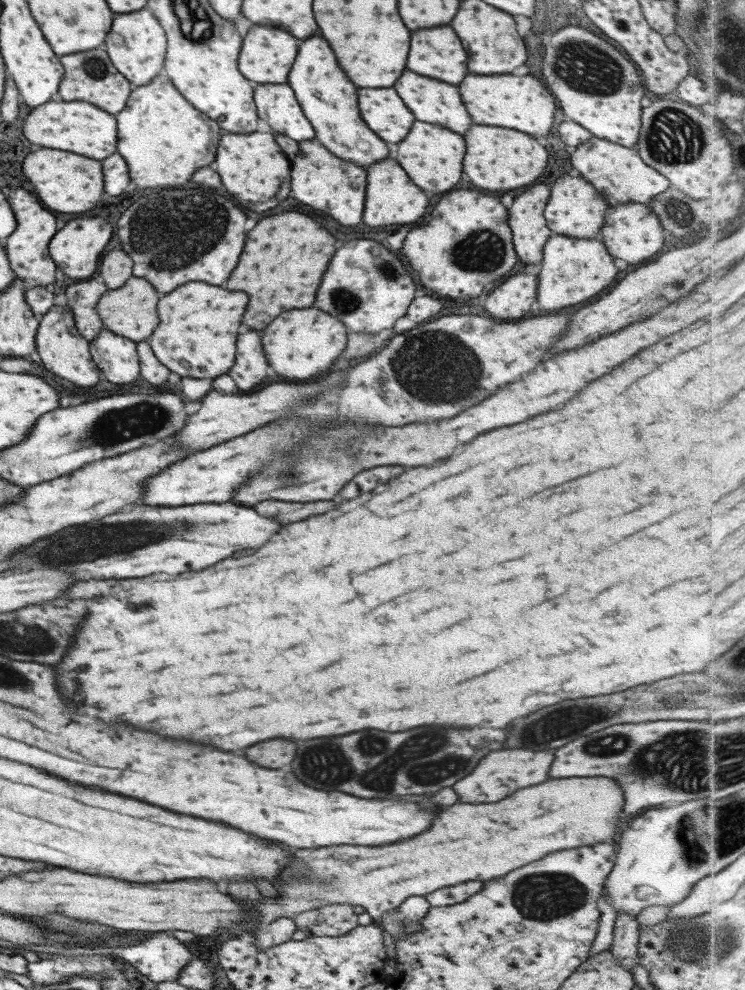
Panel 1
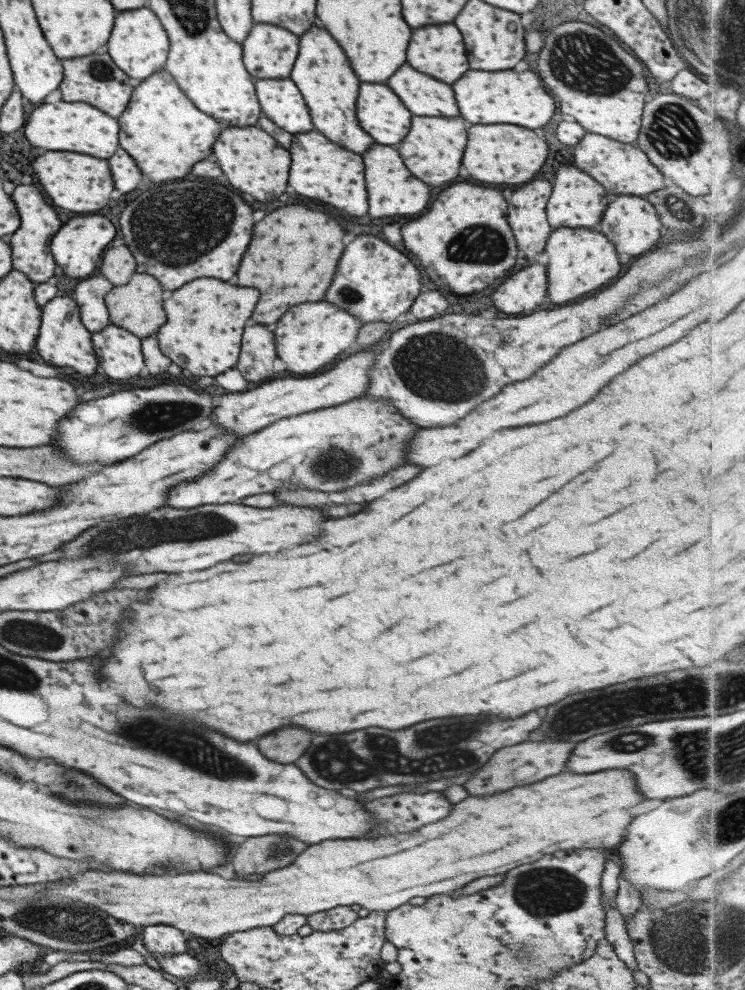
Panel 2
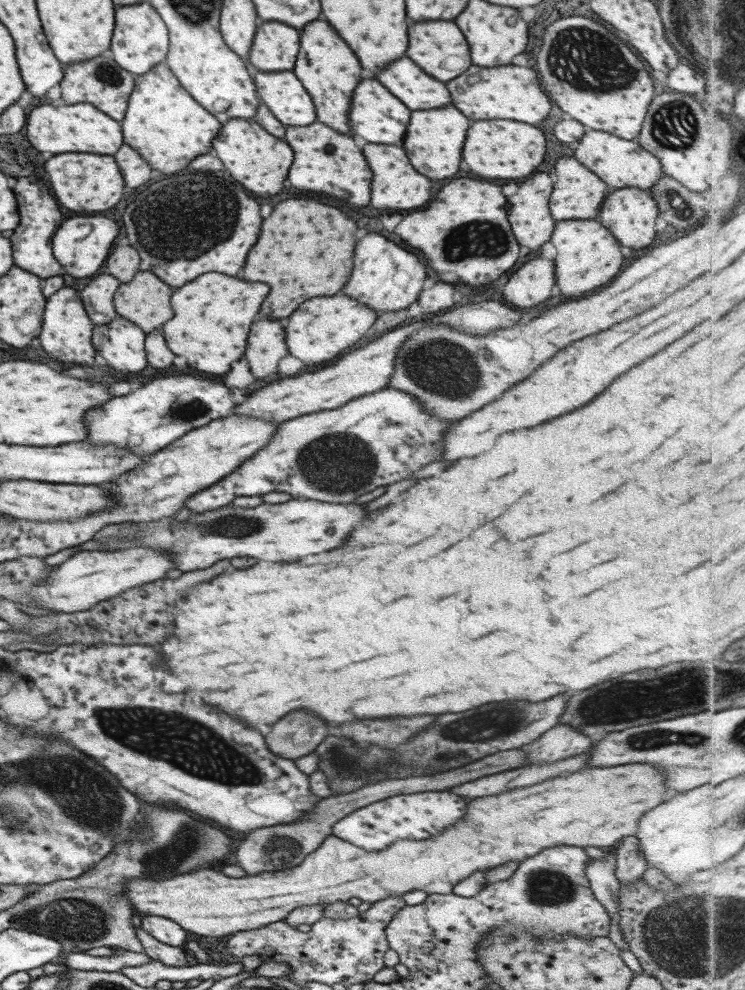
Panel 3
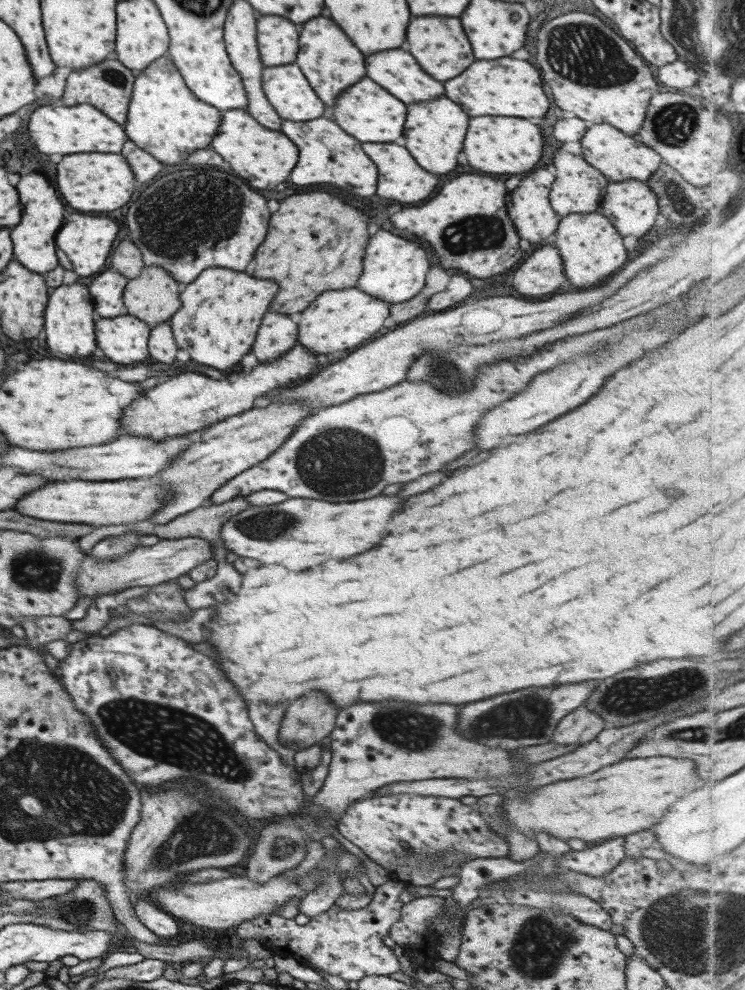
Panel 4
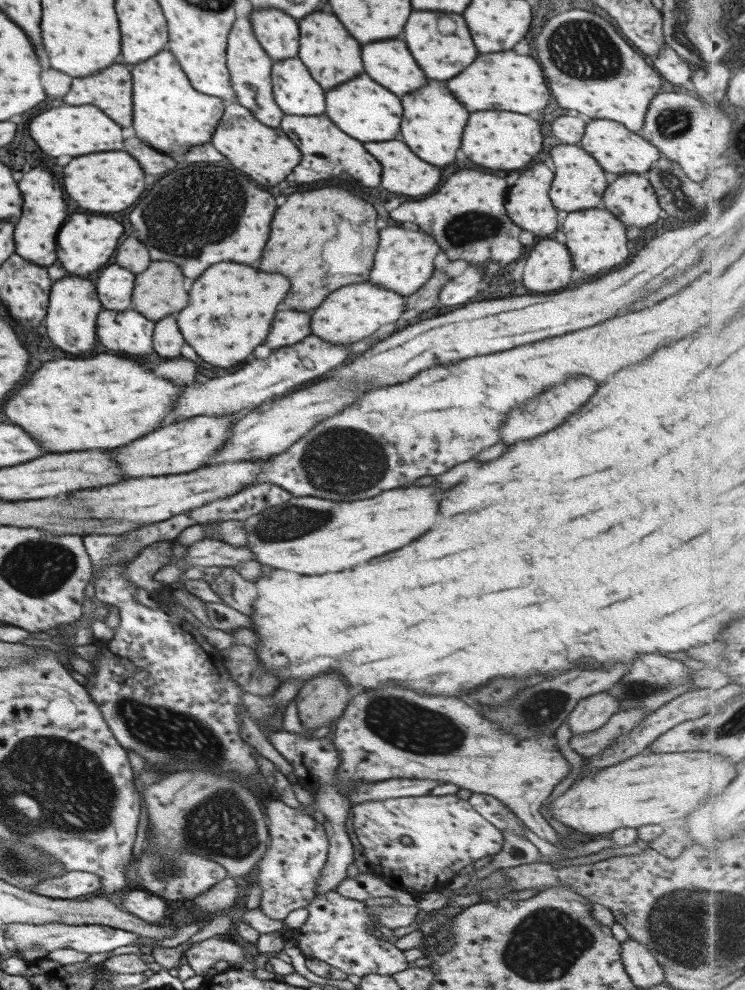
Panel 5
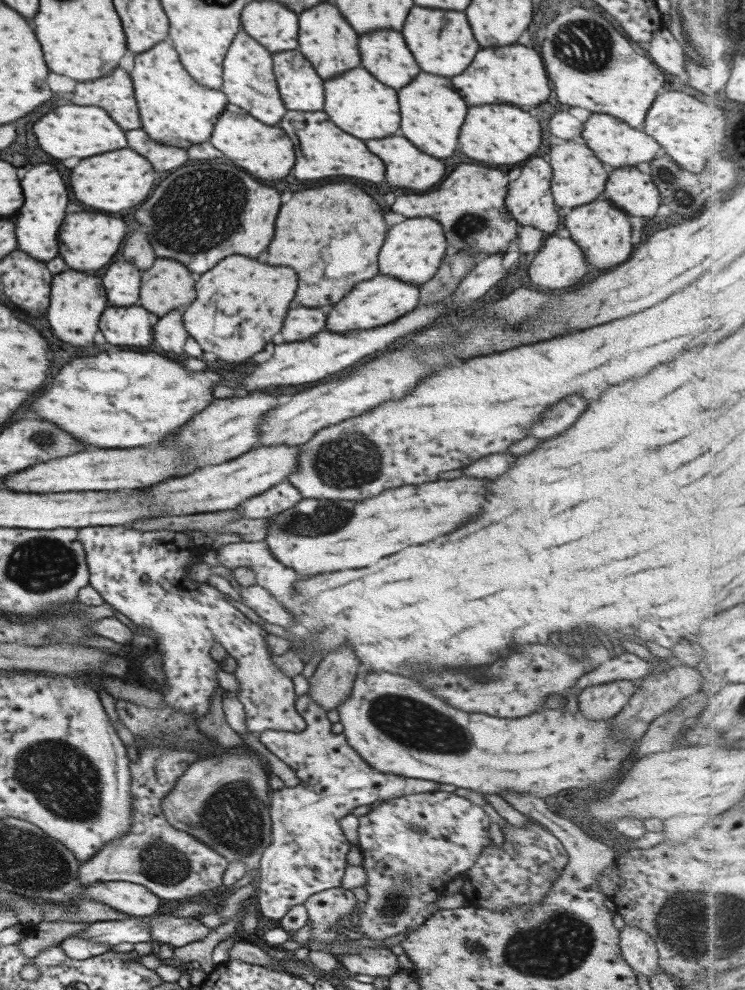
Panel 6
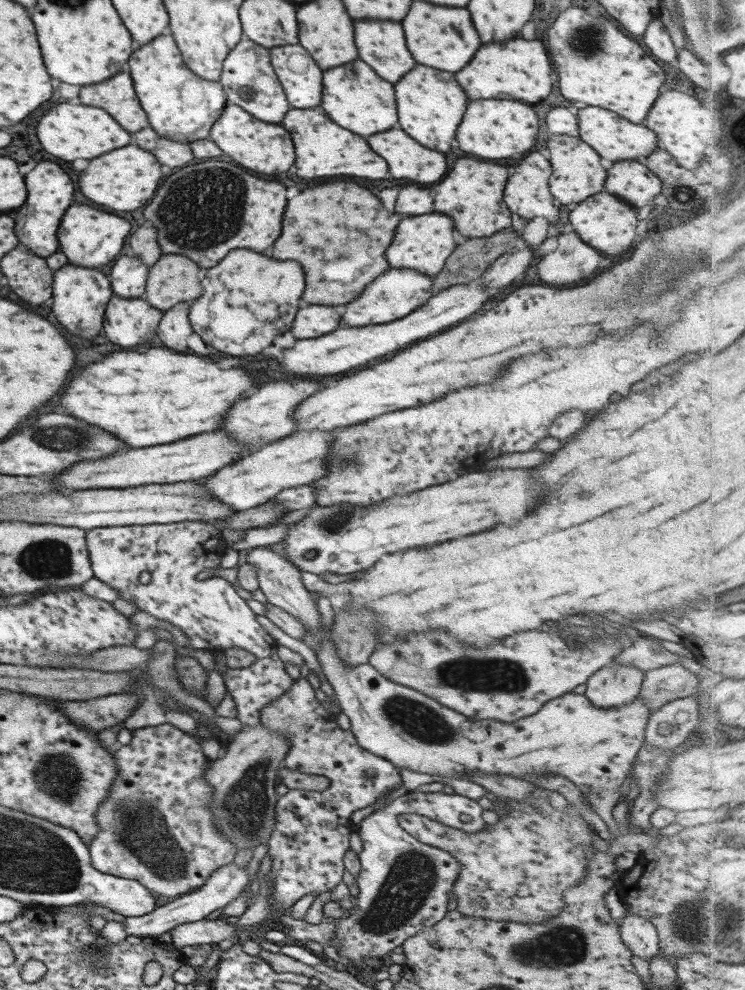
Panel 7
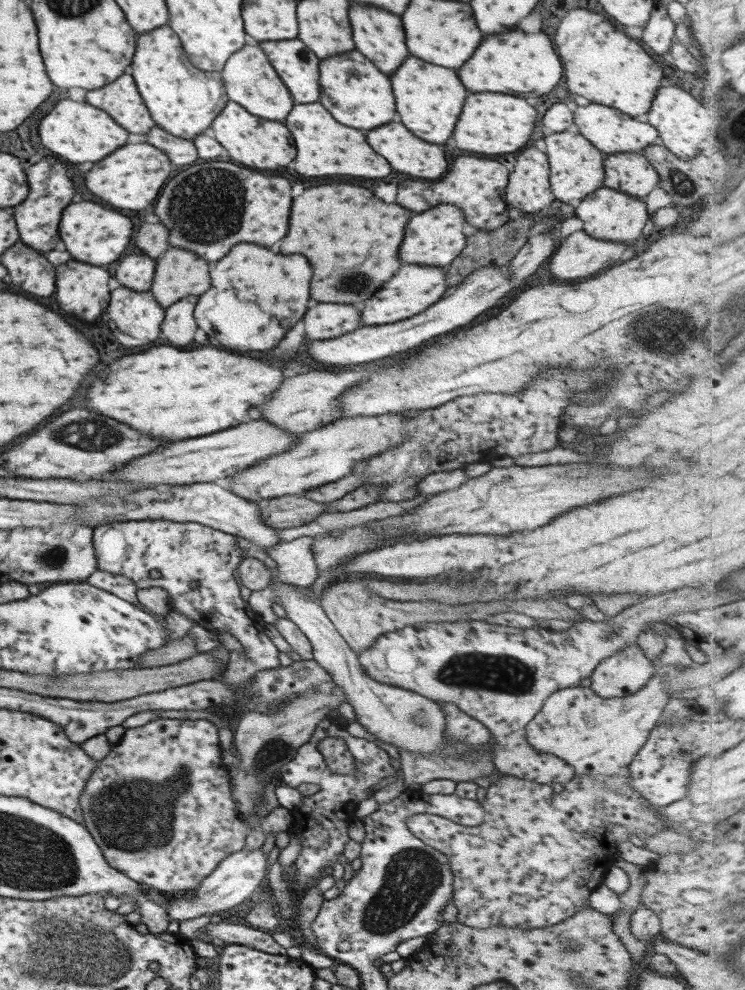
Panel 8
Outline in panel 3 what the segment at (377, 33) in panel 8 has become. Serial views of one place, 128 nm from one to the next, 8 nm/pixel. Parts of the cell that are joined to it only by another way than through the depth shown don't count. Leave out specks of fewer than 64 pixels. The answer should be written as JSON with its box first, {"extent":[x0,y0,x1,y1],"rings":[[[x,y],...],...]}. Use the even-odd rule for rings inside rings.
{"extent":[375,58,449,110],"rings":[[[397,58],[375,76],[409,110],[429,110],[449,104],[449,92],[443,82],[423,74],[409,58]]]}

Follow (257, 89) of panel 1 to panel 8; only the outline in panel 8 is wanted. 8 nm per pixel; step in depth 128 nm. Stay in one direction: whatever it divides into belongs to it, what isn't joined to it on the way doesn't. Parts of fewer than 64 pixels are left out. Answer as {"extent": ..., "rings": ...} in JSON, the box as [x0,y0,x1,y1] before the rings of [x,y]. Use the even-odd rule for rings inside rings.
{"extent":[257,39,319,104],"rings":[[[299,39],[263,41],[257,46],[266,54],[269,64],[278,74],[281,82],[287,87],[294,104],[309,104],[315,102],[319,96],[319,85],[317,84],[317,58]]]}

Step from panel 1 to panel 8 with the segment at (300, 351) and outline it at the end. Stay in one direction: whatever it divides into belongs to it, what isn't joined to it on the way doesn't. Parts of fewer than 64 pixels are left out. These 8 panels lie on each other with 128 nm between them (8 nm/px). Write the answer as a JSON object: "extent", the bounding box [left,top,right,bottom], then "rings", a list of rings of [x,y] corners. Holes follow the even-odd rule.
{"extent":[360,266,447,326],"rings":[[[401,266],[389,282],[385,282],[371,298],[361,303],[363,304],[363,310],[360,310],[361,324],[375,326],[383,322],[399,322],[423,312],[443,296],[447,288],[443,272],[441,268],[433,266]]]}

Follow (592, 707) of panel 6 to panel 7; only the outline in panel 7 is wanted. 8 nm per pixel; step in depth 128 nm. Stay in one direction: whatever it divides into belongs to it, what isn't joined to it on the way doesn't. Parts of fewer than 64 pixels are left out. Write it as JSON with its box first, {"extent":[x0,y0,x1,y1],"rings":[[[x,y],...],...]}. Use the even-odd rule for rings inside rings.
{"extent":[583,660,643,709],"rings":[[[611,660],[587,678],[583,695],[596,707],[610,709],[626,705],[639,694],[642,680],[643,672],[638,668]]]}

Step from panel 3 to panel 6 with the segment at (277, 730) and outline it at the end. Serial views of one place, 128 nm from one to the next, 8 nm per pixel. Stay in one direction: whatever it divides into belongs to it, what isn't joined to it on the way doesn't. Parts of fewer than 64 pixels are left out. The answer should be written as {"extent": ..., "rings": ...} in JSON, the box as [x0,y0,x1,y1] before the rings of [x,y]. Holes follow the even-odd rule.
{"extent":[306,646,359,712],"rings":[[[349,646],[327,652],[307,679],[309,690],[306,694],[325,712],[337,709],[349,696],[357,668],[359,660]]]}

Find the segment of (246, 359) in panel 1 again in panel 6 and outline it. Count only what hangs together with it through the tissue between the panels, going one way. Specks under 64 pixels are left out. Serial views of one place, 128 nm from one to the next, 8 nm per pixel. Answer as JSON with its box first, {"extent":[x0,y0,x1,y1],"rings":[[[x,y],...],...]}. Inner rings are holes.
{"extent":[281,308,325,342],"rings":[[[291,308],[287,310],[287,316],[283,320],[281,336],[285,342],[305,340],[317,332],[321,332],[325,326],[325,314],[317,308]]]}

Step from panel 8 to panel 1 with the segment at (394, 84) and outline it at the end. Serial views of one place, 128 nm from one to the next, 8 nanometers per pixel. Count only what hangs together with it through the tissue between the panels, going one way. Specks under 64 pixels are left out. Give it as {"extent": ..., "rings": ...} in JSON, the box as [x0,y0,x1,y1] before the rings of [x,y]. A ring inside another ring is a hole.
{"extent":[395,122,463,192],"rings":[[[413,122],[409,134],[397,144],[395,160],[411,178],[415,186],[425,192],[447,192],[461,178],[461,158],[463,158],[463,138],[443,126],[431,126],[427,122]]]}

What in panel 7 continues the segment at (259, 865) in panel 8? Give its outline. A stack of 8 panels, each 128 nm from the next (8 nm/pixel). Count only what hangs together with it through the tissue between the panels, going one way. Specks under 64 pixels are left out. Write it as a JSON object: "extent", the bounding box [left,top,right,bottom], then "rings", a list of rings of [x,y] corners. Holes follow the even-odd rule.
{"extent":[121,862,250,939],"rings":[[[233,862],[227,863],[215,869],[197,889],[174,897],[171,902],[155,907],[149,914],[139,917],[125,917],[121,923],[121,928],[125,930],[127,936],[135,936],[140,939],[162,939],[168,931],[175,929],[178,925],[204,919],[210,912],[215,912],[219,908],[223,909],[225,904],[229,904],[231,900],[235,900],[241,894],[248,882],[250,882],[250,878],[247,876],[246,865],[245,867],[238,867]]]}

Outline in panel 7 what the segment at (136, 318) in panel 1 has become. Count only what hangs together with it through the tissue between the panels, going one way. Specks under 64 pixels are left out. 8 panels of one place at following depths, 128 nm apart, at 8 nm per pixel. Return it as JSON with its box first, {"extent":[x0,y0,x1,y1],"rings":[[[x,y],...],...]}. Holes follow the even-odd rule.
{"extent":[141,253,201,312],"rings":[[[160,253],[154,264],[148,267],[144,294],[141,298],[161,312],[169,310],[174,304],[183,301],[191,302],[201,294],[201,286],[197,278],[199,270],[201,270],[199,266],[183,255]]]}

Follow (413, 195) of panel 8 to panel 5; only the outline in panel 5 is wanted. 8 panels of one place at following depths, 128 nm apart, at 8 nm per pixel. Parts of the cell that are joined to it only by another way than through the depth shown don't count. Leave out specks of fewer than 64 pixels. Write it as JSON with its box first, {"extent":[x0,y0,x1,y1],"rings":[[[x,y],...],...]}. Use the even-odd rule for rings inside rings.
{"extent":[389,170,522,270],"rings":[[[457,170],[453,172],[435,194],[423,198],[423,200],[409,200],[399,204],[389,212],[389,216],[397,222],[413,222],[419,228],[427,230],[427,234],[433,236],[433,240],[439,244],[439,250],[443,251],[448,260],[465,260],[469,265],[483,265],[484,268],[489,262],[497,262],[502,270],[508,270],[521,254],[522,244],[519,242],[518,234],[521,229],[508,216],[505,216],[505,194],[507,184],[503,178],[479,172],[479,170]]]}

